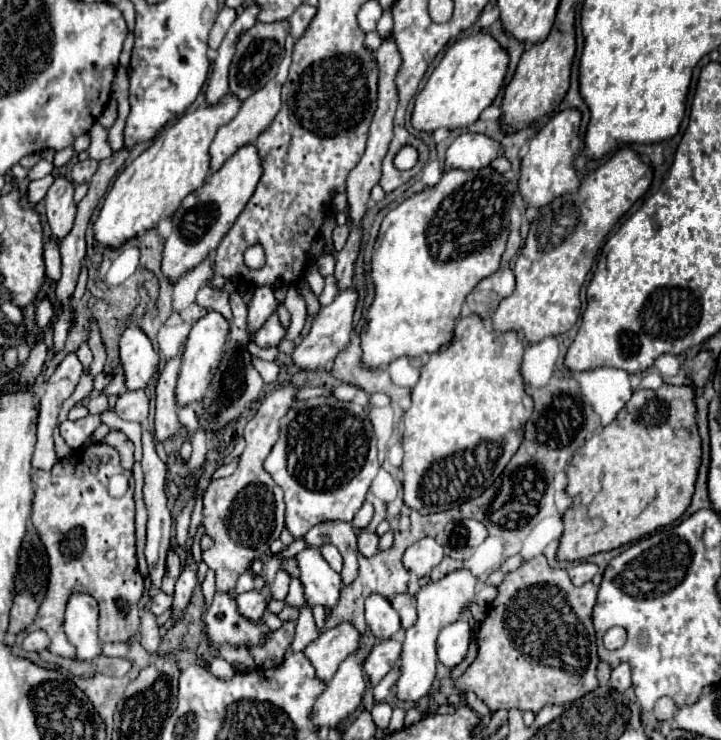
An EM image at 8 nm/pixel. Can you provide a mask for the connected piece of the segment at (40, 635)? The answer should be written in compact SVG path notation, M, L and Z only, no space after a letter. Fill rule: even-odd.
M33 631L33 633L29 633L25 637L21 649L23 651L37 651L39 653L39 651L47 649L47 645L49 645L49 637L45 635L45 631Z

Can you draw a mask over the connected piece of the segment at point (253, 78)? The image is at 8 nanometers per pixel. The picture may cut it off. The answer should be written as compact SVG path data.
M257 21L249 31L245 31L237 43L237 53L229 69L229 91L239 99L247 99L253 91L261 89L269 79L275 77L277 67L285 55L285 37L289 35L289 21L261 23Z

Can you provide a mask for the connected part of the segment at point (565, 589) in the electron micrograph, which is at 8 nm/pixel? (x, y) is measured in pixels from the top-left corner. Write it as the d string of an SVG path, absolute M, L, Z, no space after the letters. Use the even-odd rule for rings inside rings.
M545 555L525 561L519 569L511 571L503 583L501 591L487 611L487 619L479 631L479 653L469 669L455 681L461 693L473 691L491 713L499 709L521 709L521 711L541 711L545 705L563 705L579 699L581 695L597 687L595 669L599 663L595 629L591 623L593 607L597 603L597 585L585 583L575 587L565 569L549 567Z

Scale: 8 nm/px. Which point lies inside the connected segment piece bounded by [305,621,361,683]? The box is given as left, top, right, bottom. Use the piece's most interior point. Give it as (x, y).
(328, 652)

